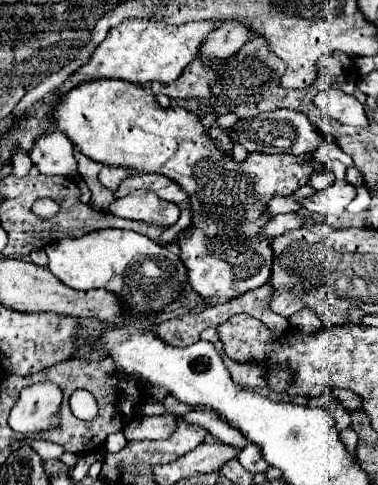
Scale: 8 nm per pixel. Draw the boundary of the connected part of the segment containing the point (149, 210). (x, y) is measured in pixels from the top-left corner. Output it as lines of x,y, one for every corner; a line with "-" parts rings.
148,191
130,193
128,197
114,201
108,211
116,217
142,221
156,227
172,227
180,217
178,205
172,205
170,201
160,201
154,193

